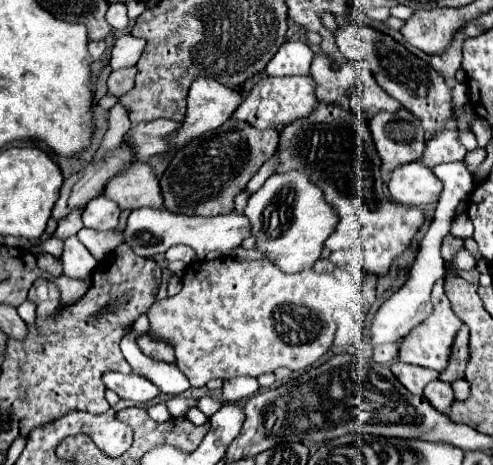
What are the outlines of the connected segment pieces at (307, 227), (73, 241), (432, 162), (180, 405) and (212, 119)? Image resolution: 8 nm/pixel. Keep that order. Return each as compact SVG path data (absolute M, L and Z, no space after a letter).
M302 170L272 174L264 186L250 196L244 214L252 224L252 236L258 240L258 250L284 272L310 268L320 258L324 240L338 224L338 214L324 200L322 188L318 188Z
M70 236L64 240L62 266L64 266L66 276L90 282L96 264L98 262L94 260L94 256L88 252L88 248L76 236Z
M444 130L444 132L434 134L434 138L428 140L420 162L424 162L424 166L428 168L434 168L436 164L442 164L442 162L464 160L466 152L468 150L458 138L458 130Z
M170 398L168 402L166 402L166 406L168 406L168 410L172 412L172 416L186 416L186 412L192 408L192 406L196 406L198 402L194 400L194 398Z
M196 78L190 86L188 112L182 128L176 136L170 136L174 148L180 148L184 142L222 126L240 106L242 98L244 92L240 88L218 84L212 78Z

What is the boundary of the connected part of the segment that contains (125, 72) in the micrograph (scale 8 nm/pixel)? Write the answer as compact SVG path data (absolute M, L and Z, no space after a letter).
M122 68L122 70L114 70L108 78L108 92L112 96L122 96L128 90L134 88L134 76L136 76L136 68Z

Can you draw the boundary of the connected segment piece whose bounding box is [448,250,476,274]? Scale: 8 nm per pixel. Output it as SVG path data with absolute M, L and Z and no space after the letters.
M468 250L458 252L458 256L456 256L456 260L454 260L452 264L454 264L454 266L448 268L448 274L454 272L454 270L472 270L472 268L476 268L476 260L470 256Z

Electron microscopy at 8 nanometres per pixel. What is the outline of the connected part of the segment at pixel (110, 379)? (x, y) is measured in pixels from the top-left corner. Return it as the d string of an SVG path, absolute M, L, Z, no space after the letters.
M106 372L104 384L106 384L106 388L114 390L120 398L134 400L134 402L140 402L140 404L148 404L150 400L154 400L160 394L156 384L152 384L148 378L138 376L138 374Z

